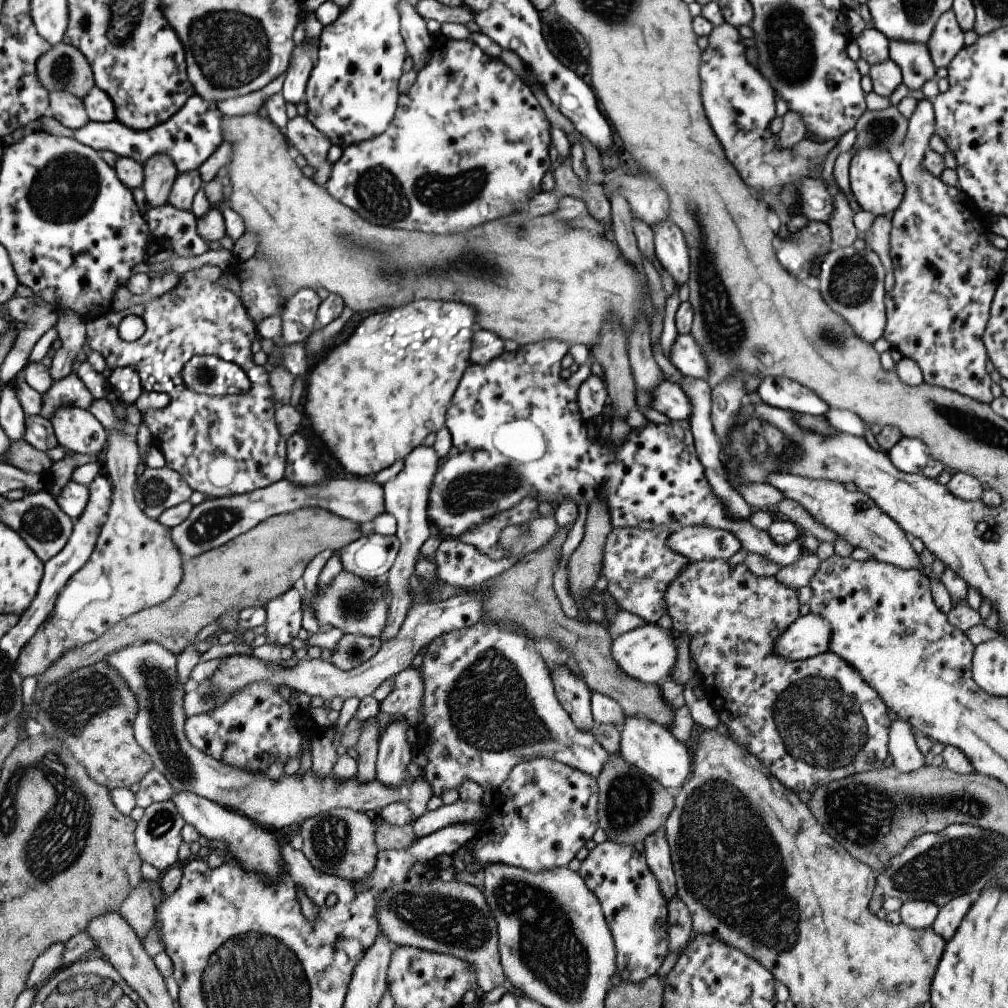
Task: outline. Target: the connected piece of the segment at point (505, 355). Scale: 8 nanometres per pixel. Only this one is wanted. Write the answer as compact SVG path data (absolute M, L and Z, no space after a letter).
M541 340L541 342L533 342L533 344L525 344L524 346L519 346L519 351L506 352L503 350L497 358L479 366L477 364L470 363L467 365L466 370L463 370L463 374L459 379L457 388L453 393L451 398L451 404L447 408L445 413L445 422L444 426L451 434L451 448L447 452L447 456L444 458L439 458L437 460L437 470L435 471L435 476L431 481L431 486L429 487L428 500L425 508L425 514L427 515L428 524L435 527L436 534L441 538L445 536L451 536L451 538L459 538L463 532L467 532L471 526L475 524L483 524L487 522L493 514L497 512L503 512L508 508L513 508L515 504L519 504L523 498L533 498L533 500L545 502L561 502L563 498L571 498L573 502L577 504L589 504L590 502L603 501L605 506L607 506L607 514L609 514L609 522L611 523L611 528L636 528L641 530L655 530L658 526L667 528L667 530L675 531L679 528L685 526L706 526L714 529L726 530L731 532L735 536L735 540L739 541L739 546L746 550L747 553L755 553L759 556L763 556L771 562L779 564L779 566L789 566L793 562L797 562L799 557L803 554L804 550L801 546L798 545L797 540L789 542L789 544L778 545L775 544L770 536L767 534L767 531L763 531L756 527L753 527L749 521L737 522L733 520L731 516L727 516L723 504L711 494L711 488L705 480L705 472L703 472L703 466L699 460L697 460L697 454L695 454L695 446L693 446L693 438L691 436L690 424L688 420L677 420L670 421L668 424L655 424L651 421L647 422L647 426L643 428L632 429L625 434L625 440L621 446L613 446L609 436L604 439L598 438L589 438L587 435L587 426L586 422L581 420L579 416L579 408L577 408L577 390L579 390L579 385L591 374L591 364L593 364L593 356L588 354L587 360L578 366L576 372L571 374L567 379L563 379L559 376L560 366L559 361L561 357L567 353L569 349L569 344L567 342L561 342L561 340Z

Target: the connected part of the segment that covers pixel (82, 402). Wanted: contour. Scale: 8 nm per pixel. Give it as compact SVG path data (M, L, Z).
M71 372L65 378L52 383L47 388L47 392L41 394L39 416L50 420L53 412L57 412L57 408L64 406L87 409L93 399L83 382L75 376L74 372Z

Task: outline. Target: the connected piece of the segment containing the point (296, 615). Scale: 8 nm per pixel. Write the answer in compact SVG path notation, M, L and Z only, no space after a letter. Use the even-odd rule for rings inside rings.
M293 587L270 599L264 606L266 643L275 646L291 644L301 628L302 609L301 599Z

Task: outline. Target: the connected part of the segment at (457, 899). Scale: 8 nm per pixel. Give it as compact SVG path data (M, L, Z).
M406 880L393 884L379 894L375 906L378 932L396 946L411 946L427 952L462 958L473 966L478 989L482 993L501 985L501 972L495 920L484 899L483 891L460 881L433 882L411 885Z

